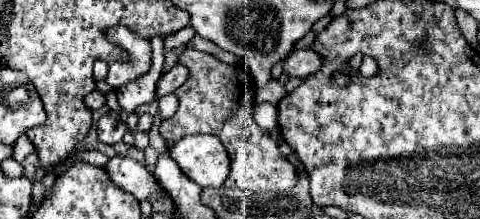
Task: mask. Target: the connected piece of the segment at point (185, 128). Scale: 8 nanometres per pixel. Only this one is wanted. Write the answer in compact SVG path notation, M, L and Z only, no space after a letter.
M184 49L178 57L178 63L190 69L190 79L180 85L174 93L180 101L174 117L162 121L160 135L166 143L176 143L186 135L208 133L216 135L228 151L230 157L230 175L224 181L224 187L248 189L248 191L288 191L296 185L296 167L282 157L276 141L254 121L254 99L256 83L246 67L222 63L218 57Z

